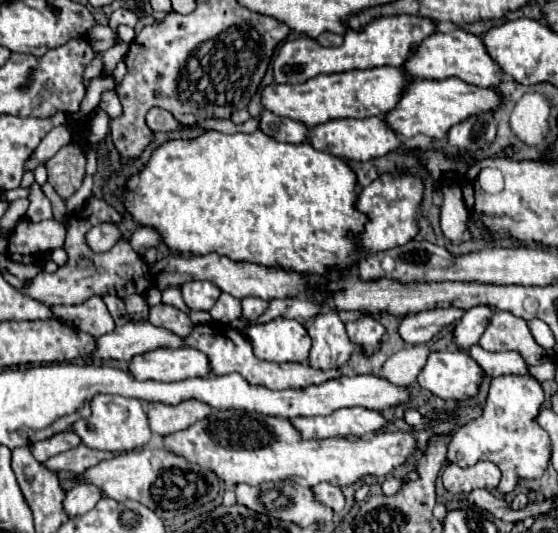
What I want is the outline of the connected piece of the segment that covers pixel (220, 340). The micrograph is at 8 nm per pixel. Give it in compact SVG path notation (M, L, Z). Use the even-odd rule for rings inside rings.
M208 323L208 325L196 325L192 333L188 335L188 347L196 347L198 351L206 353L210 359L212 375L228 375L228 373L240 373L248 383L252 385L264 385L268 389L302 389L312 383L324 383L328 379L338 379L342 375L342 369L316 369L308 363L272 363L262 361L254 355L252 345L248 339L234 327L224 323Z

